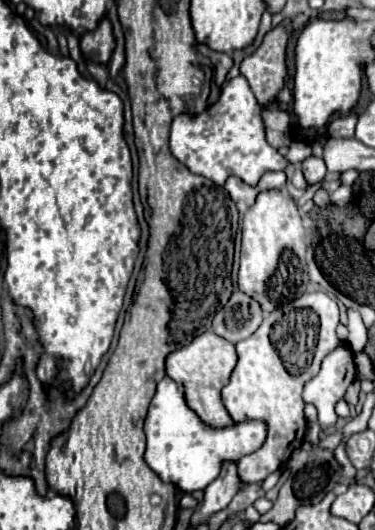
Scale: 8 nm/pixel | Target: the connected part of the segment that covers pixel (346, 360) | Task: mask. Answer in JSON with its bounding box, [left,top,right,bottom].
[303,344,355,430]

